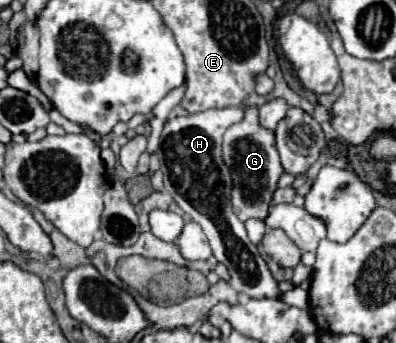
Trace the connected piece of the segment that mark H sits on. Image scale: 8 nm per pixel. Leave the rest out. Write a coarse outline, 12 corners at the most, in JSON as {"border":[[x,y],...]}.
{"border":[[246,108],[164,124],[164,188],[202,226],[230,286],[280,290],[232,210],[222,136]]}

